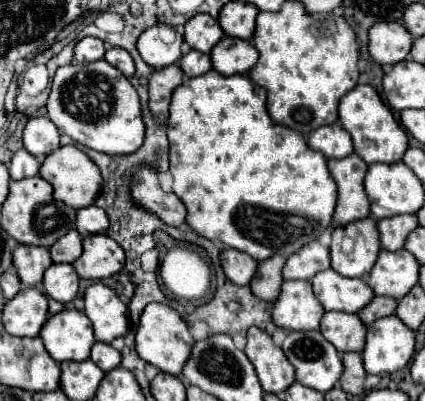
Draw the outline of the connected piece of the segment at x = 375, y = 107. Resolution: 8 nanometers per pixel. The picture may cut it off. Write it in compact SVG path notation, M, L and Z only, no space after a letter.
M355 85L341 101L339 101L339 121L349 131L353 139L355 153L371 163L397 163L401 161L407 149L407 135L401 125L395 121L391 109L381 101L377 91L371 85Z

